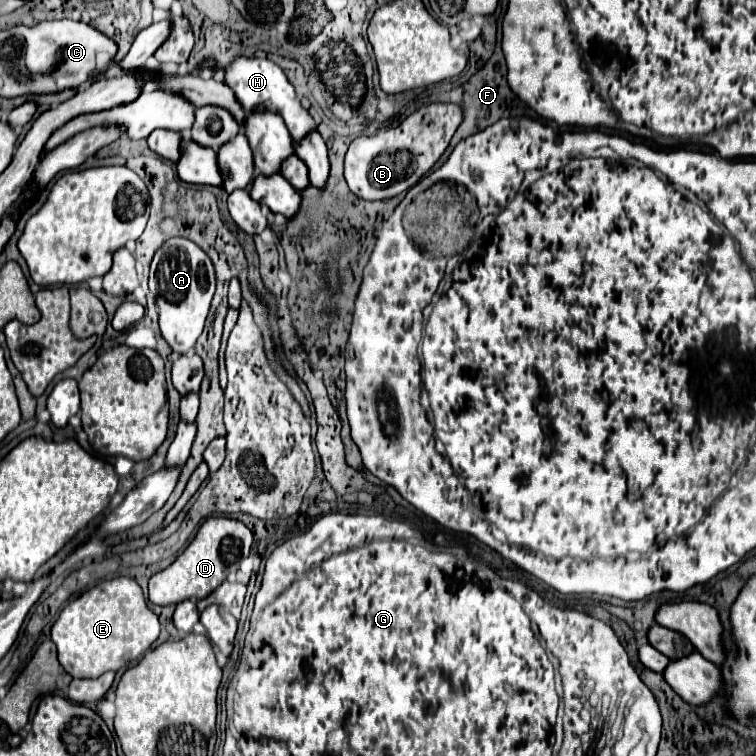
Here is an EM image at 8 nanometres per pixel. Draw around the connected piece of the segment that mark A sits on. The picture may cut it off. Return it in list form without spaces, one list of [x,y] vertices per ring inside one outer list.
[[[168,238],[154,254],[150,264],[150,290],[156,292],[160,310],[160,330],[174,354],[190,354],[198,336],[202,334],[204,320],[216,290],[216,274],[212,260],[206,252],[188,238]]]

